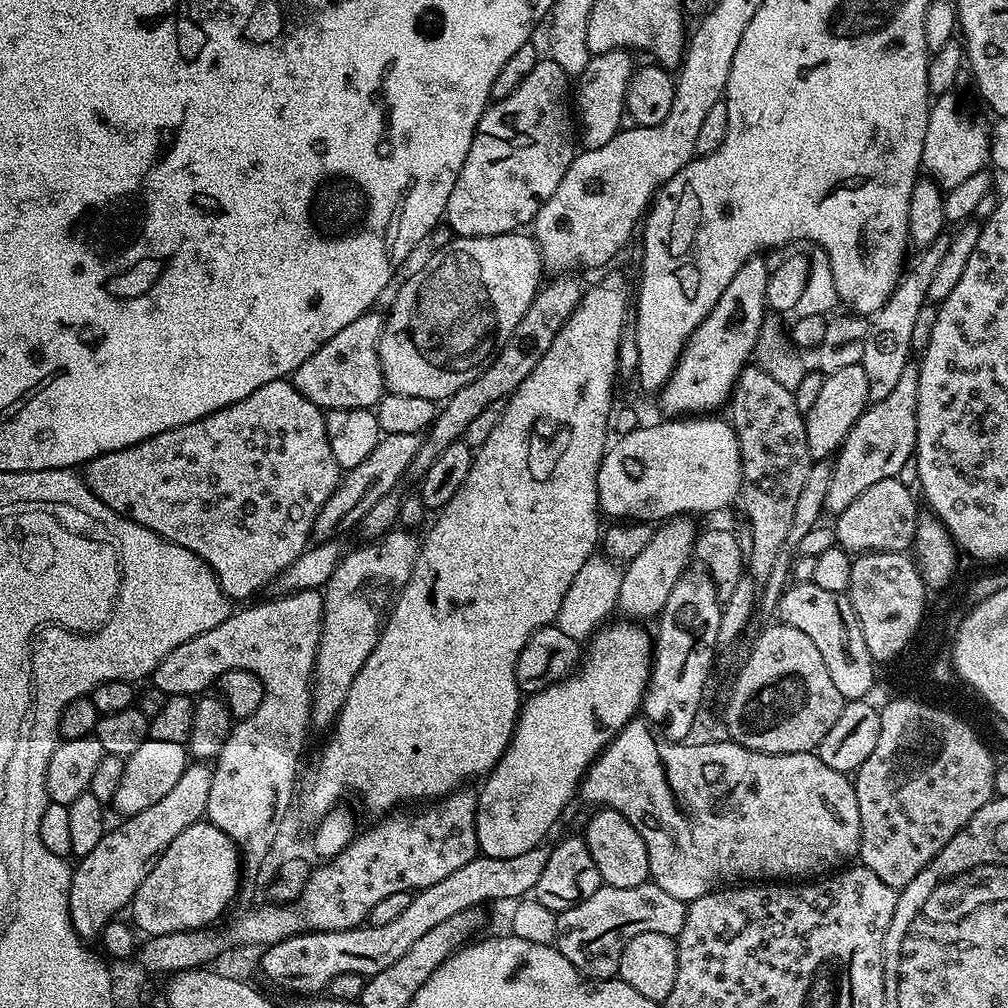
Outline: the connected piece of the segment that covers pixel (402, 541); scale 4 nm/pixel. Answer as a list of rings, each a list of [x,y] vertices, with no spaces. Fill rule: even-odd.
[[[393,527],[361,548],[342,555],[340,564],[322,587],[324,613],[322,634],[318,642],[316,670],[312,673],[311,727],[331,729],[336,715],[354,686],[354,678],[366,658],[374,650],[384,628],[393,603],[414,570],[416,556],[420,553],[420,540],[415,531]]]

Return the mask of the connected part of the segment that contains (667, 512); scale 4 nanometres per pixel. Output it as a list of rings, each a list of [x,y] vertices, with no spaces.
[[[692,414],[687,418],[664,418],[661,424],[645,423],[635,428],[630,434],[621,436],[611,441],[610,447],[605,451],[600,469],[598,470],[598,502],[600,511],[605,517],[616,516],[620,522],[663,522],[672,519],[673,516],[693,514],[692,512],[720,512],[733,503],[737,503],[740,494],[740,483],[744,477],[744,462],[740,459],[740,443],[736,437],[736,430],[727,419],[719,420],[716,414]]]

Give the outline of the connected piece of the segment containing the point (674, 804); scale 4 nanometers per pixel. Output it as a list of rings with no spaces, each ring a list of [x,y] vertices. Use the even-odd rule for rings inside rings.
[[[634,718],[604,747],[604,751],[596,757],[596,761],[585,772],[578,789],[579,799],[584,799],[588,804],[596,804],[592,806],[603,806],[620,812],[628,819],[630,826],[634,826],[634,830],[642,834],[642,842],[646,842],[646,854],[650,862],[651,883],[662,886],[662,890],[666,890],[666,894],[674,894],[674,898],[691,902],[729,882],[800,882],[805,878],[820,878],[831,873],[837,866],[847,865],[851,861],[848,859],[851,856],[853,859],[859,853],[860,815],[858,814],[856,786],[845,773],[830,770],[830,766],[826,766],[826,762],[822,762],[815,751],[766,754],[734,744],[731,739],[723,739],[717,744],[677,742],[661,738],[647,720]]]

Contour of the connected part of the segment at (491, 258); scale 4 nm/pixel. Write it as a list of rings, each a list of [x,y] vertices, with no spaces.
[[[517,230],[497,236],[456,236],[450,242],[448,240],[441,243],[436,248],[437,252],[397,290],[396,297],[392,300],[392,309],[386,312],[384,329],[380,335],[380,345],[378,346],[380,365],[384,375],[384,387],[388,392],[410,394],[418,398],[444,402],[449,396],[454,395],[458,390],[462,390],[462,386],[466,386],[474,378],[480,376],[480,373],[484,371],[484,365],[500,351],[500,347],[506,342],[506,338],[510,338],[514,326],[518,326],[518,322],[522,322],[522,314],[526,314],[530,302],[542,287],[540,275],[545,275],[546,269],[540,257],[540,247],[536,245],[535,239],[531,235],[525,234],[523,236],[524,234],[523,231]]]

